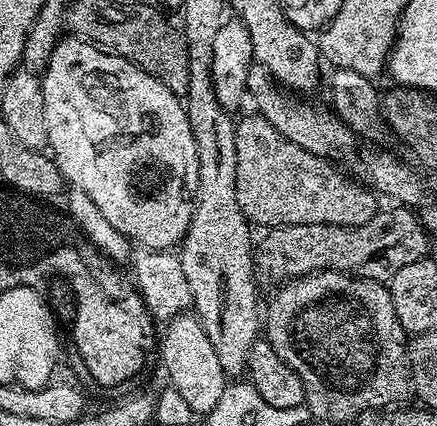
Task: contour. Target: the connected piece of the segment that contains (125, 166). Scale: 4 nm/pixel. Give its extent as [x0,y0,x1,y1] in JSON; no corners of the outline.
[41,35,198,250]

